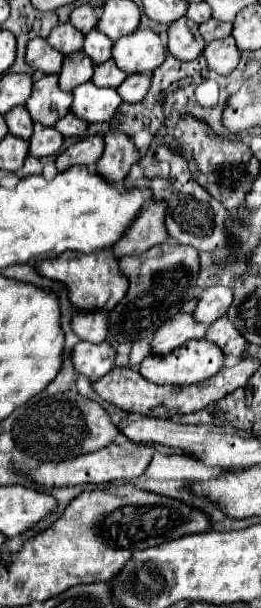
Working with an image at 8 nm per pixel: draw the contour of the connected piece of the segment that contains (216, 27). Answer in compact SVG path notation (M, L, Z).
M210 19L208 23L202 23L200 25L200 35L204 37L206 43L214 41L214 39L222 39L222 37L228 37L230 31L232 31L232 23L220 23L216 19Z

